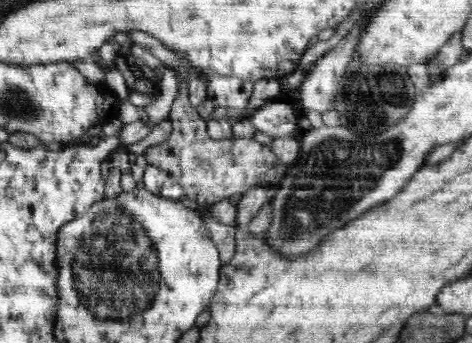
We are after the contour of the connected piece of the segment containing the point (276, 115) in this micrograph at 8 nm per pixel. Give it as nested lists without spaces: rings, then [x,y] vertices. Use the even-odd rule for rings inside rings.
[[[286,98],[269,101],[269,103],[256,109],[248,118],[255,129],[259,132],[265,132],[273,139],[292,137],[299,122]]]

